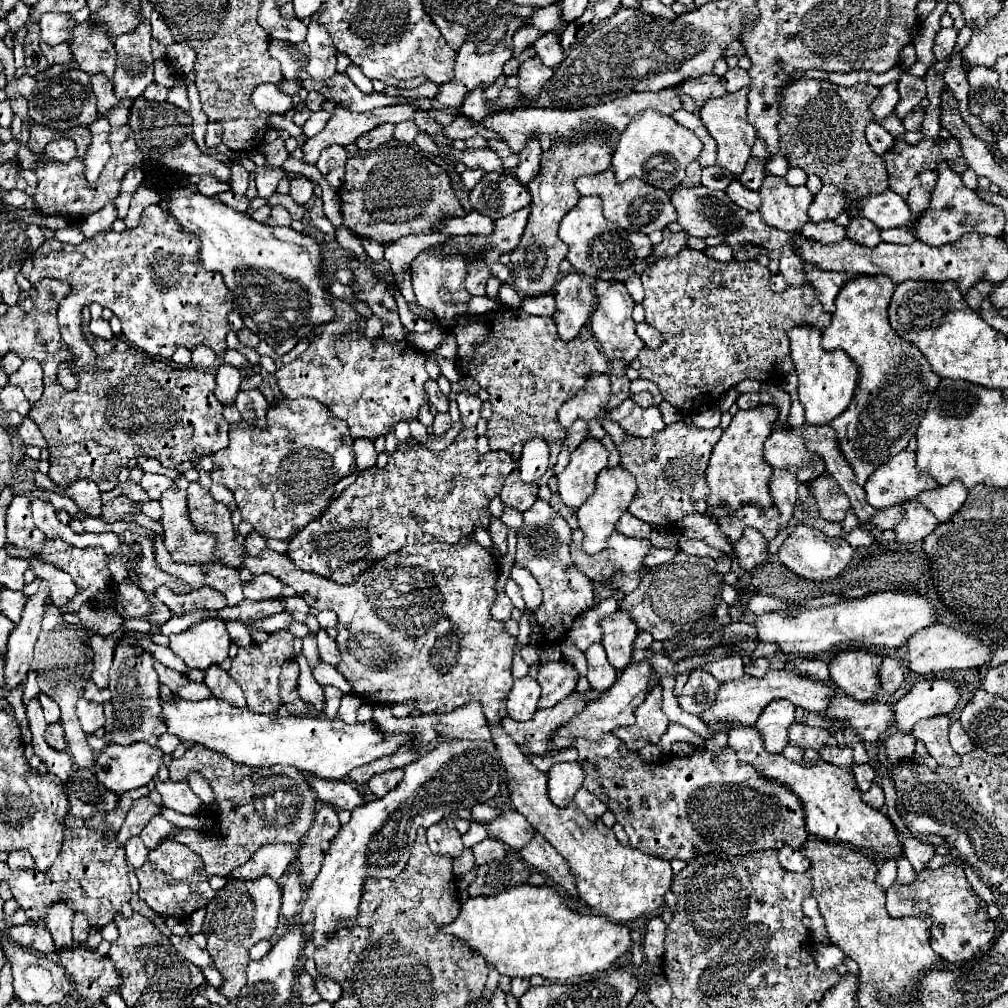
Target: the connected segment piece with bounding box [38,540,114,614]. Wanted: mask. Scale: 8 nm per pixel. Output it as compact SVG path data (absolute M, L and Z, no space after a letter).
M48 540L48 542L44 544L44 548L40 550L38 558L40 558L42 562L46 562L46 564L56 566L58 570L68 572L68 574L72 576L72 582L78 586L76 598L72 598L72 600L68 602L68 606L66 606L70 614L78 614L80 606L84 606L84 604L90 606L90 602L92 602L92 598L94 598L96 594L100 594L100 592L110 592L110 588L112 588L112 584L114 584L112 574L110 574L110 570L108 570L106 552L104 552L100 546L96 546L96 548L74 548L74 546L66 544L66 542L62 542L62 540Z

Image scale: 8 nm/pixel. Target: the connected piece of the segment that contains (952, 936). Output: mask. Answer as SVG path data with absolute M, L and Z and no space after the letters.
M948 864L938 870L926 868L912 886L894 884L886 892L886 908L892 918L930 916L932 928L936 928L936 936L930 936L930 948L952 964L976 958L986 952L996 938L996 924L986 912L986 902L976 896L960 866Z

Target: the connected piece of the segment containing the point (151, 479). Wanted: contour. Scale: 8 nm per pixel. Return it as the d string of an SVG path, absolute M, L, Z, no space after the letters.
M144 474L140 486L150 496L150 500L160 500L164 490L176 488L176 484L168 476L162 476L162 474Z

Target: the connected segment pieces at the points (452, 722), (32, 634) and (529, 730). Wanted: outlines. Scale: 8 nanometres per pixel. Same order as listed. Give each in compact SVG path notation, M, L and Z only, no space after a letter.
M468 702L450 714L442 714L436 732L446 740L490 740L490 726L476 702Z
M40 582L40 592L32 596L22 612L22 620L14 626L12 636L8 638L8 652L4 660L4 688L14 690L24 678L32 664L34 644L40 634L42 612L46 606L48 584Z
M570 694L560 704L548 710L538 710L530 722L516 722L510 718L502 720L502 726L512 736L512 740L520 746L524 754L538 754L544 756L544 752L550 748L550 738L554 730L568 724L572 716L578 716L586 708L588 700L580 694Z

